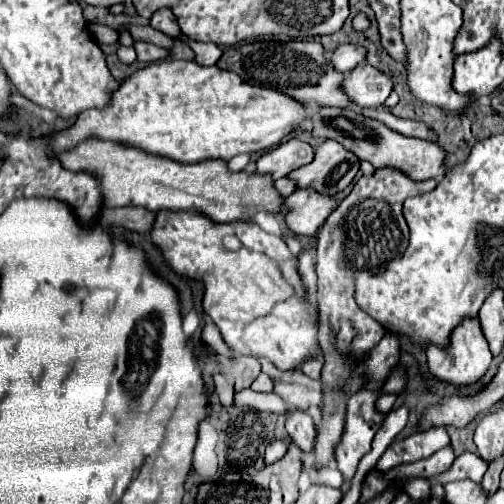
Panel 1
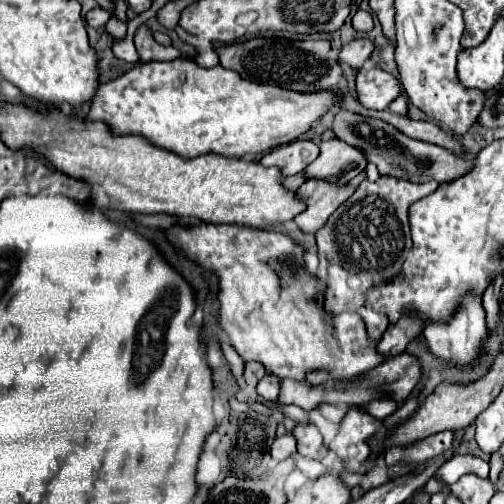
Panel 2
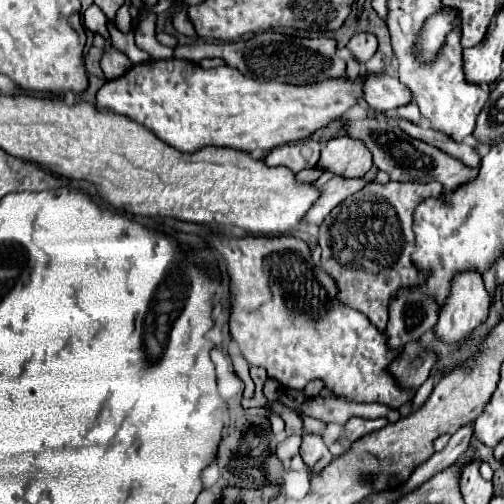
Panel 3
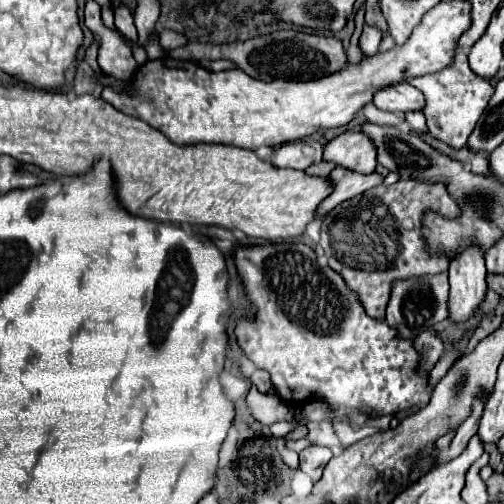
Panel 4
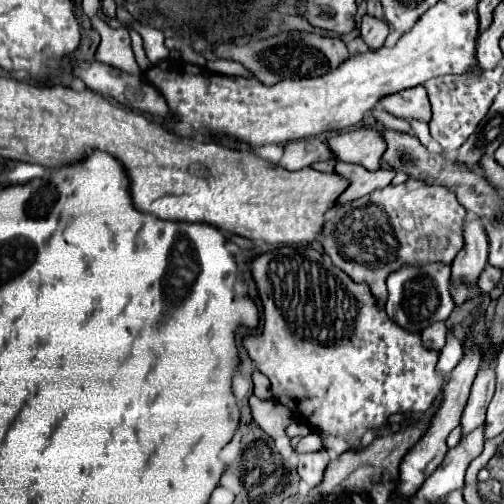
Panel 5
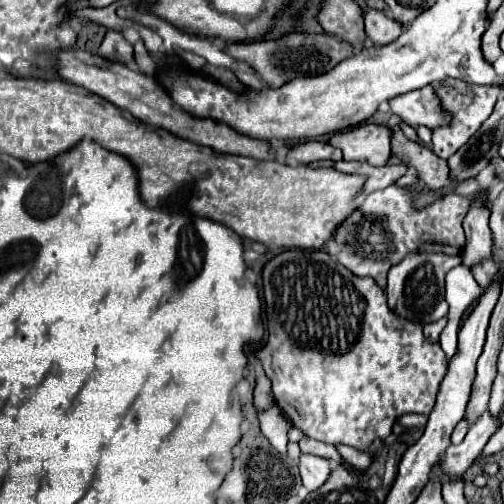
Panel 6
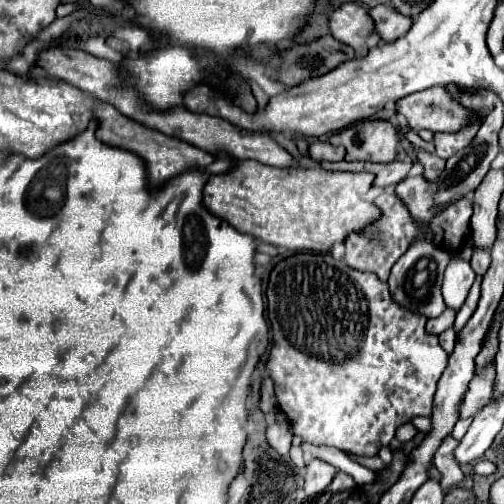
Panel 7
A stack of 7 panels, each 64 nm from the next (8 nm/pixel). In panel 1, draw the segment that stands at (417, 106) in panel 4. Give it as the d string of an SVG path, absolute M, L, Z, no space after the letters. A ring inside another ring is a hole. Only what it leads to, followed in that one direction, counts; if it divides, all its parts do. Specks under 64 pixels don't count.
M360 64L344 78L342 90L354 104L370 108L384 104L384 100L392 92L392 78L370 64Z

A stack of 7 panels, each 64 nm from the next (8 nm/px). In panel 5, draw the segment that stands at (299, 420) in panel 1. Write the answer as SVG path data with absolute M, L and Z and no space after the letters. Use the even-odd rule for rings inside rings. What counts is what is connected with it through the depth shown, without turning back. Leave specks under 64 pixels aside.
M328 450L320 452L308 452L308 454L298 454L298 474L310 484L316 486L322 480L324 468L330 462Z

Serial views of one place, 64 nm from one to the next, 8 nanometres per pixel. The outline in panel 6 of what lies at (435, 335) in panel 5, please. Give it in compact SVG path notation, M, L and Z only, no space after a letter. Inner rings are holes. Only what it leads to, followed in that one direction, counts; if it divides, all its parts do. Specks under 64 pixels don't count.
M444 318L444 320L438 320L438 322L432 322L432 324L424 326L424 336L426 336L430 342L438 342L444 326L446 326L446 318Z

